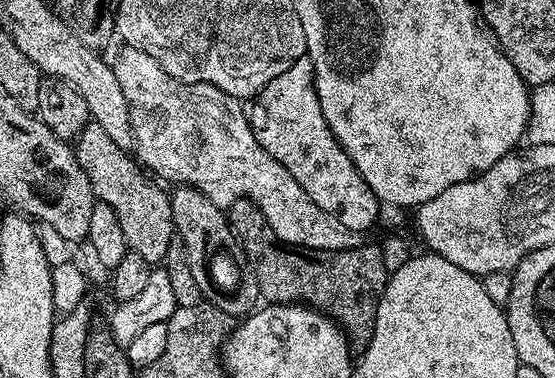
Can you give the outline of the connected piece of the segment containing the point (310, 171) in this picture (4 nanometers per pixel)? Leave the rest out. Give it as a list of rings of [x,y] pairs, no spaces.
[[[305,55],[297,59],[297,63],[289,67],[289,71],[281,71],[277,79],[269,79],[269,83],[265,83],[265,87],[255,94],[250,105],[246,110],[247,122],[251,125],[257,143],[261,143],[261,147],[265,147],[265,151],[269,151],[269,155],[273,155],[273,159],[277,159],[277,163],[281,163],[285,171],[289,171],[289,175],[293,175],[293,179],[297,179],[297,183],[305,187],[305,195],[309,195],[309,199],[313,199],[313,203],[317,203],[321,211],[345,223],[345,227],[358,233],[367,231],[379,217],[381,202],[375,198],[365,179],[361,179],[357,167],[353,167],[353,161],[333,135],[329,123],[325,123],[325,115],[321,111],[321,103],[315,90],[315,72],[311,58]]]

